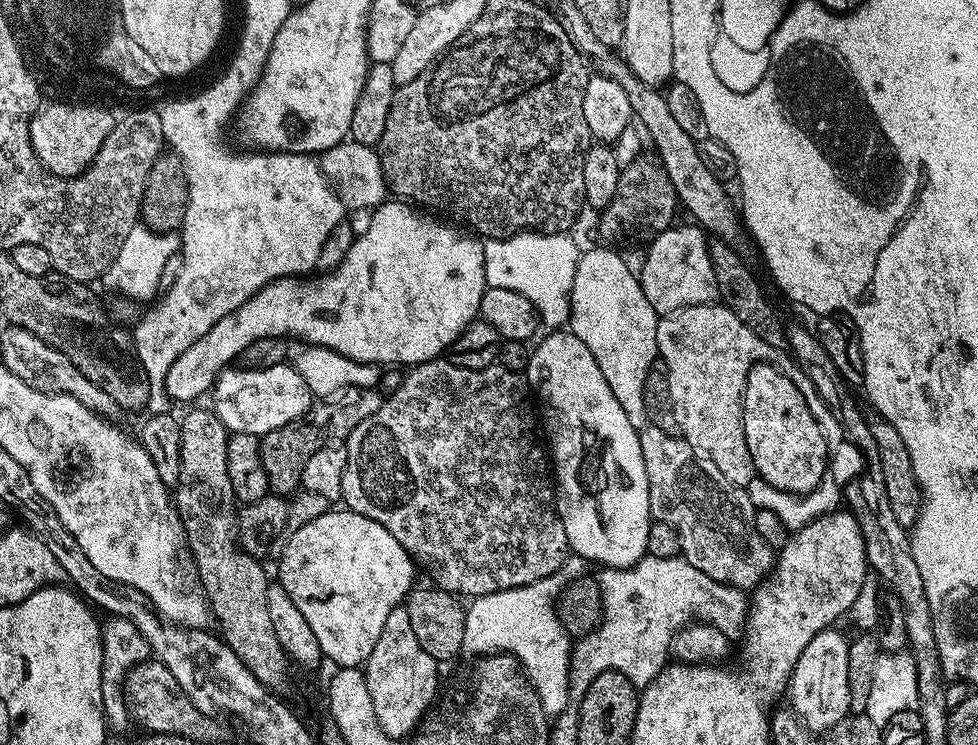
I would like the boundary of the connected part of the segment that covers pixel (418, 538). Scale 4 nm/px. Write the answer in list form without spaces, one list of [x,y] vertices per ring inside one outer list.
[[[447,358],[428,360],[425,364],[415,365],[405,375],[404,381],[387,397],[388,401],[380,409],[373,411],[366,419],[359,421],[356,429],[349,432],[346,441],[348,449],[348,465],[344,471],[342,500],[351,511],[362,514],[390,530],[398,542],[408,551],[417,565],[428,571],[433,585],[443,592],[475,598],[494,594],[496,591],[511,588],[527,588],[539,585],[547,576],[552,576],[570,556],[568,539],[564,524],[560,521],[558,496],[554,491],[554,480],[550,475],[550,456],[540,445],[536,437],[536,408],[528,397],[530,391],[525,377],[519,372],[506,370],[499,362],[482,370],[470,370],[462,366],[454,366]]]

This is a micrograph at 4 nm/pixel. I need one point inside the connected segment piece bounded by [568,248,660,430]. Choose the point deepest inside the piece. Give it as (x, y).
(609, 312)

